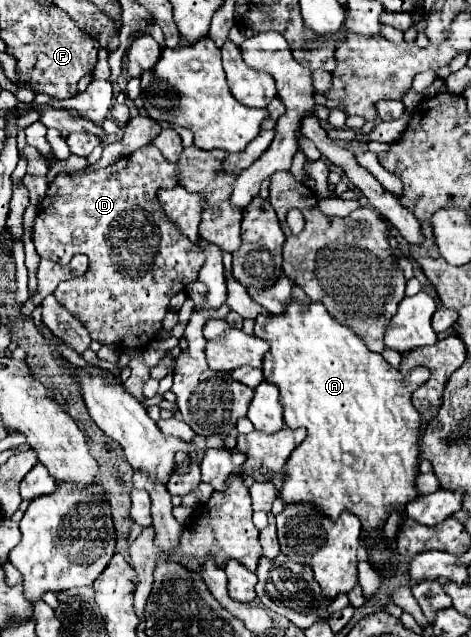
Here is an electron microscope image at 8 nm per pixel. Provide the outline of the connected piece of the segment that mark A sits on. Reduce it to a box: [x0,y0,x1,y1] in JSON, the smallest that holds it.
[255,302,429,576]

